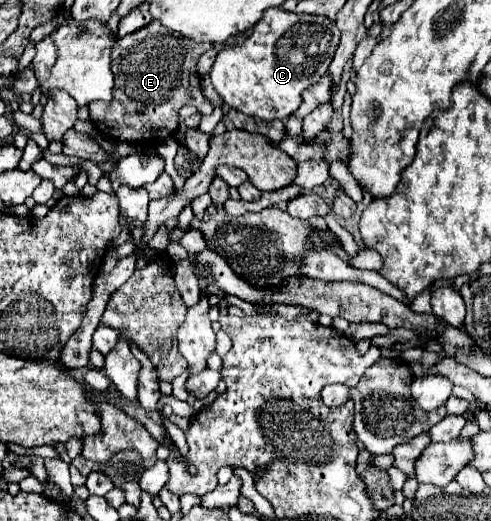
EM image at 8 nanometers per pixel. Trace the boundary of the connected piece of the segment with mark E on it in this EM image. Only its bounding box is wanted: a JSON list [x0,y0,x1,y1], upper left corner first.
[89,21,213,145]

